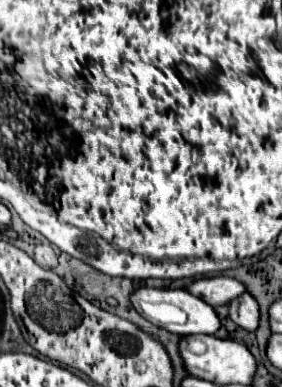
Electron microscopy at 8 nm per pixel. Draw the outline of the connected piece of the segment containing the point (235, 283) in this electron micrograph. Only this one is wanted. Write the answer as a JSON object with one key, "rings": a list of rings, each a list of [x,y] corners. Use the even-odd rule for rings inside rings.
{"rings":[[[216,276],[216,278],[198,280],[198,282],[190,284],[186,290],[198,298],[204,298],[210,306],[216,308],[216,306],[224,306],[224,304],[232,302],[232,298],[238,298],[240,294],[244,294],[246,286],[236,278]]]}

